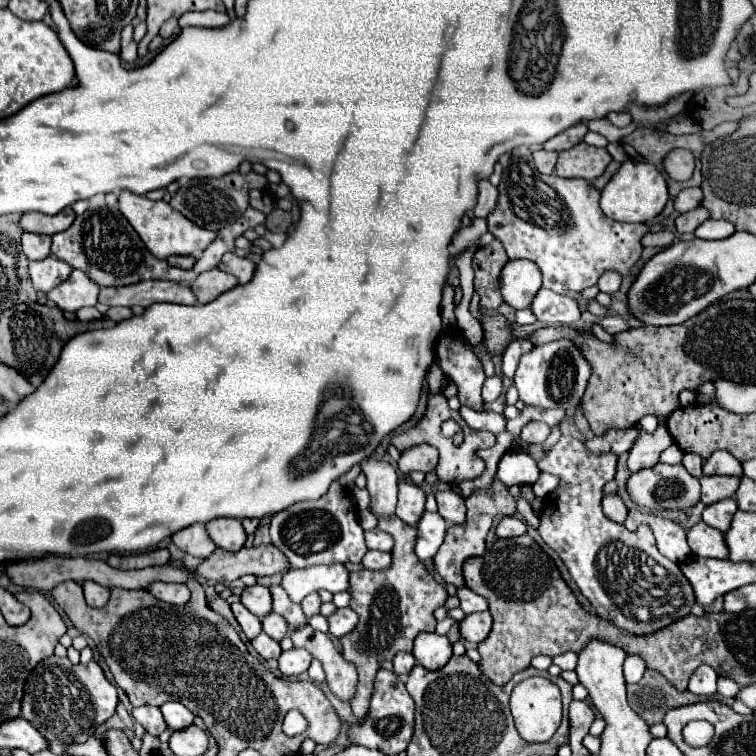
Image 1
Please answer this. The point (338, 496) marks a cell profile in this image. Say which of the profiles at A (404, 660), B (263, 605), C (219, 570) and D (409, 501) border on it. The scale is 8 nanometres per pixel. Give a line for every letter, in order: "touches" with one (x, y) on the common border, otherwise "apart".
A: apart
B: apart
C: touches (281, 553)
D: apart

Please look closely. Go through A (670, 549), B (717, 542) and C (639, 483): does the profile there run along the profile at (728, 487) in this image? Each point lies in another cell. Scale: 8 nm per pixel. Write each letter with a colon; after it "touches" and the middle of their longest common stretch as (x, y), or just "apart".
A: apart
B: apart
C: touches (700, 489)

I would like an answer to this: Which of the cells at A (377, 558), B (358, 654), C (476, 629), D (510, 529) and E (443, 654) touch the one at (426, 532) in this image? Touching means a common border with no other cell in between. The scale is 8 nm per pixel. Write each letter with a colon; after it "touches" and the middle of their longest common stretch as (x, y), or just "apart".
A: apart
B: touches (414, 545)
C: apart
D: apart
E: apart

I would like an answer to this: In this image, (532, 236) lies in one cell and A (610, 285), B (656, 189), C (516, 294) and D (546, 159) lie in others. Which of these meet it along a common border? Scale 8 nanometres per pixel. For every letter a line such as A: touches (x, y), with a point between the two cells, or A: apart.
A: touches (608, 270)
B: touches (612, 218)
C: touches (534, 264)
D: touches (536, 168)

